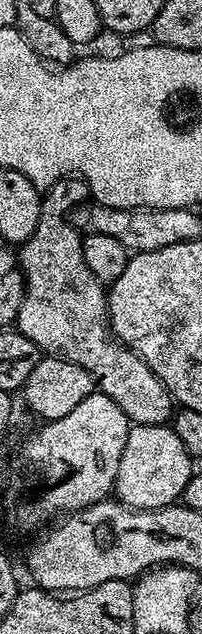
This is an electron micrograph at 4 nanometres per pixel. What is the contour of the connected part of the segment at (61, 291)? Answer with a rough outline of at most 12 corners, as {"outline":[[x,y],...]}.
{"outline":[[76,176],[45,189],[20,246],[16,325],[46,356],[88,370],[135,424],[176,401],[115,340],[107,289],[68,214]]}

